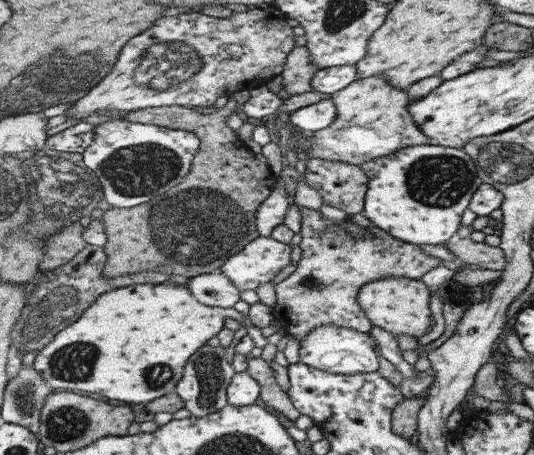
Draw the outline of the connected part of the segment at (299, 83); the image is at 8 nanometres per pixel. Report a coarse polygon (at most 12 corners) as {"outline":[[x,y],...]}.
{"outline":[[295,47],[281,74],[282,94],[313,92],[316,65],[310,48]]}

